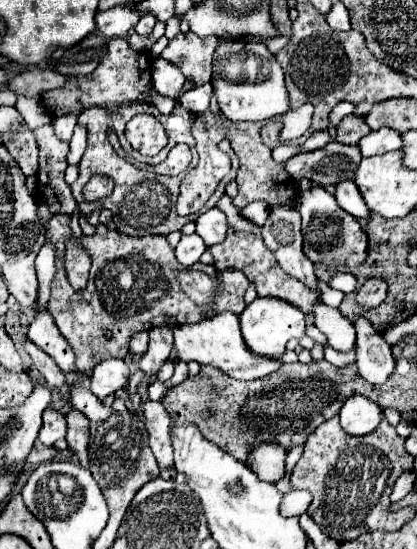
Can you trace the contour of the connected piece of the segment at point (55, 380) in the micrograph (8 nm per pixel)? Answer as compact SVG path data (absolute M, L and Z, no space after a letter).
M28 340L24 342L24 348L26 348L26 352L32 356L32 362L34 362L36 370L46 378L48 386L54 388L54 390L58 390L58 394L68 402L68 400L70 400L70 388L68 388L68 384L66 384L66 378L64 378L62 370L56 366L56 362L52 362L52 358L46 356L46 352L38 350L38 346L34 346L34 344L28 342Z

